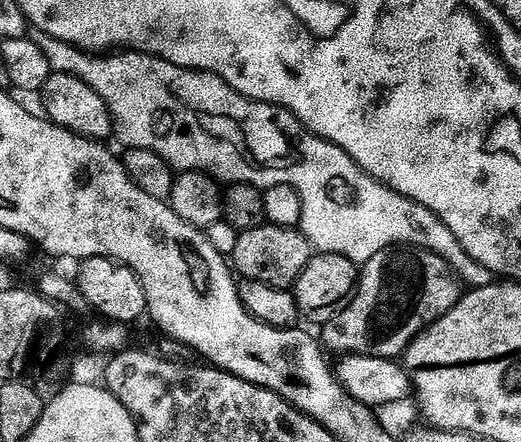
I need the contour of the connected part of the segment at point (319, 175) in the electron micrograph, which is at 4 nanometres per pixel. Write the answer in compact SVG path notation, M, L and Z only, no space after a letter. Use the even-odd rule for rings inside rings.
M36 31L33 39L37 46L41 46L41 50L45 54L45 58L49 58L49 66L52 72L68 72L70 76L81 78L81 82L85 82L89 86L93 86L93 90L97 90L97 94L101 94L101 98L105 98L105 102L109 106L112 118L115 119L114 135L119 136L119 140L123 143L124 149L129 148L144 148L145 150L153 150L157 154L161 154L161 158L165 158L165 162L171 165L172 169L179 172L205 172L208 176L215 177L216 180L224 185L230 186L233 184L251 184L254 188L266 190L273 184L288 184L297 190L297 194L303 203L303 223L301 231L311 243L312 249L316 253L332 252L333 254L341 254L345 258L349 258L354 264L360 266L369 263L379 252L386 252L396 246L414 246L417 248L428 248L433 254L442 256L444 262L455 271L456 276L464 285L470 286L472 289L484 288L493 282L493 273L485 266L481 266L472 256L467 253L461 246L461 242L457 240L453 234L453 230L449 230L449 226L445 226L445 222L441 222L441 218L431 212L425 206L421 206L417 202L413 202L409 198L405 198L401 194L397 194L392 188L386 188L380 180L374 180L371 175L358 164L348 152L338 148L336 144L330 144L327 140L322 140L320 136L315 135L299 119L288 112L285 108L279 108L276 104L263 104L259 100L248 100L246 96L242 96L239 92L225 83L214 72L192 72L189 68L178 68L175 64L170 64L167 60L161 60L157 56L148 56L141 52L124 51L122 54L111 54L106 58L96 58L90 52L84 52L75 47L69 42L61 42L61 38L53 38L48 32Z

